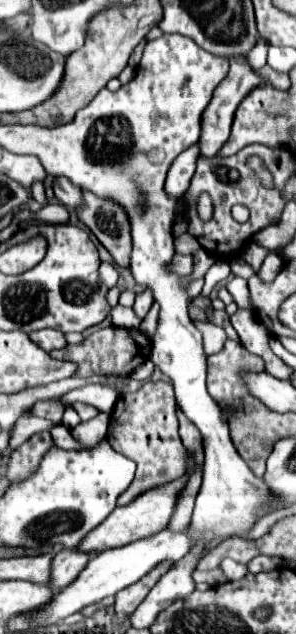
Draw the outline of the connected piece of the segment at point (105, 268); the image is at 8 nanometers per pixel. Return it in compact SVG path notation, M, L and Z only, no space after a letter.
M103 262L101 268L99 268L99 280L101 280L101 284L105 284L107 288L113 288L113 286L117 284L117 280L119 280L119 274L117 274L115 266Z

